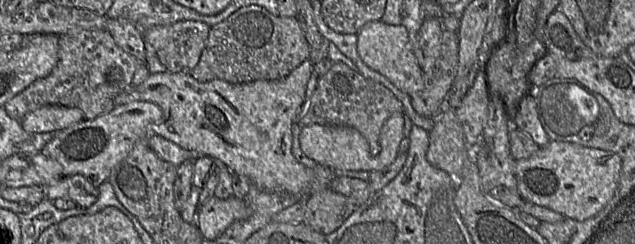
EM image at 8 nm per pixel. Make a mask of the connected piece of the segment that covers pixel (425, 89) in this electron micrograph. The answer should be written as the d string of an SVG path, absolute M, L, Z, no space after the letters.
M371 21L357 33L357 51L366 66L386 77L399 90L406 93L416 113L431 117L449 93L459 64L458 31L444 29L438 55L428 71L422 72L410 44L407 29L402 25L389 25Z

